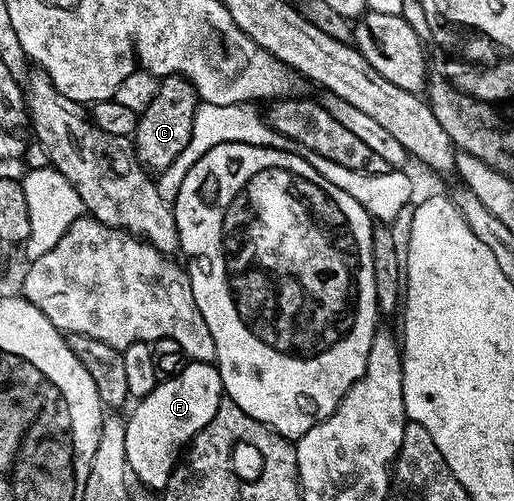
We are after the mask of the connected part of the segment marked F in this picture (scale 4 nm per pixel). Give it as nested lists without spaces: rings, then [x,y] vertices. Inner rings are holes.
[[[186,361],[179,373],[158,378],[155,389],[147,401],[143,401],[129,416],[127,429],[127,445],[129,459],[136,470],[141,471],[146,478],[152,481],[164,481],[171,465],[181,454],[185,442],[195,434],[215,413],[219,413],[219,405],[227,397],[225,378],[221,375],[221,368],[215,363],[199,363]]]

